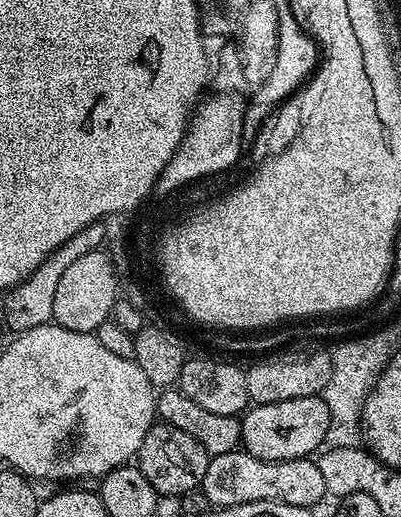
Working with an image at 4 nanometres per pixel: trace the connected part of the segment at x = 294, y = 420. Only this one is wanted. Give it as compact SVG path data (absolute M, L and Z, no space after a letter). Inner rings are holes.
M321 396L297 397L247 408L241 423L241 448L245 452L265 461L291 461L297 457L309 458L323 448L329 427L329 411Z

